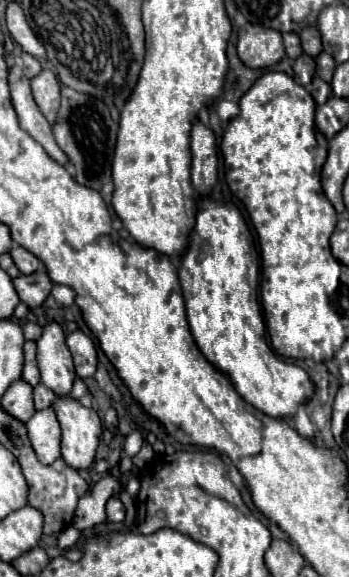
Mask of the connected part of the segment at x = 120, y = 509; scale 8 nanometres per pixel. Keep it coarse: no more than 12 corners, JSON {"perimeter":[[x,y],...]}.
{"perimeter":[[117,497],[107,501],[107,517],[123,523],[125,507]]}

